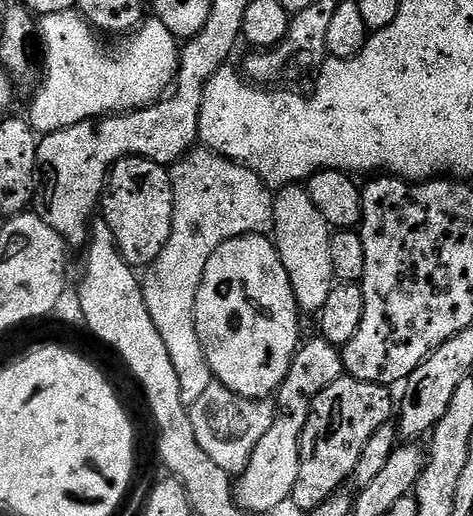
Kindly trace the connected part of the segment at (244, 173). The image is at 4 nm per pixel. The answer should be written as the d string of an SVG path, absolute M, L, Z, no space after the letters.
M194 148L172 167L173 180L173 223L171 236L159 252L159 256L144 271L143 285L147 312L151 312L151 320L155 320L155 328L159 328L159 336L163 336L163 344L171 356L171 364L175 364L175 372L179 372L179 392L183 396L183 404L191 407L199 396L203 396L214 376L207 364L207 356L203 352L203 344L199 344L199 336L195 332L195 296L199 292L199 284L203 280L203 272L207 272L207 260L215 256L215 248L227 244L227 240L235 240L248 234L268 235L273 229L274 191L266 186L254 170L240 162L233 162L213 150Z

